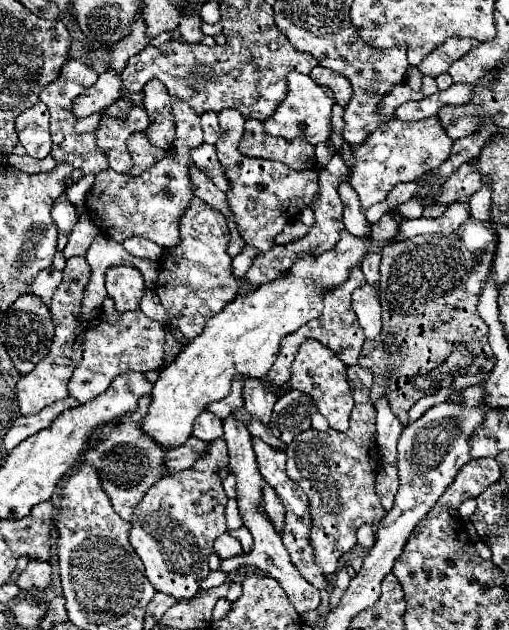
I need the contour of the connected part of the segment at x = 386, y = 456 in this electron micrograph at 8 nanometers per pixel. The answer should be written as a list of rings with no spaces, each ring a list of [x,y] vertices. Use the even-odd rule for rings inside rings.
[[[385,395],[383,399],[379,399],[375,407],[377,407],[377,447],[381,461],[397,465],[397,441],[403,431],[403,425],[391,411],[389,399]]]

